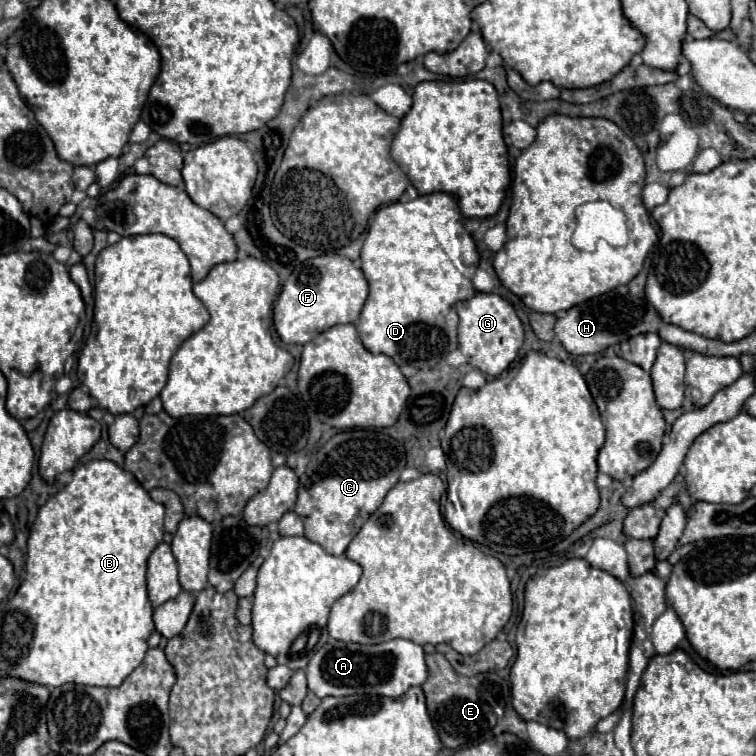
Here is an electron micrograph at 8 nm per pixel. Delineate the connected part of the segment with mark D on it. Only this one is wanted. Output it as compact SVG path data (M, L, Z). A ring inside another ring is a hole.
M431 193L407 203L397 201L381 207L375 213L361 249L361 269L369 281L369 297L357 323L359 337L371 353L389 355L397 365L431 369L443 363L445 357L457 349L459 317L455 303L461 299L471 299L475 295L471 279L475 275L479 259L472 236L467 233L467 229L463 229L465 227L459 205L447 193Z

